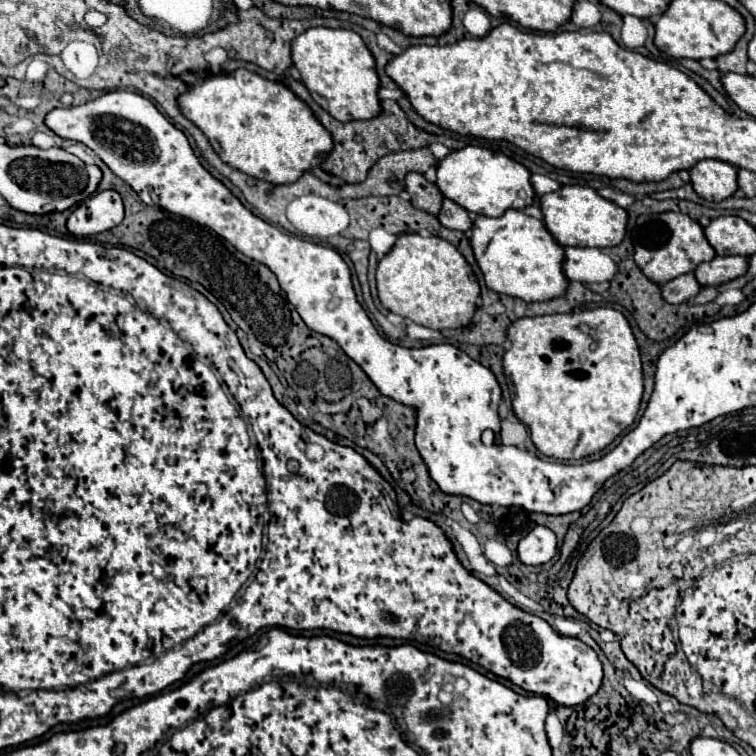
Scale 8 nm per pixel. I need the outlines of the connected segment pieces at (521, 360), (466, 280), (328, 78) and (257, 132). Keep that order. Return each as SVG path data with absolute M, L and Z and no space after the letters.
M594 307L572 313L522 317L510 323L508 345L502 359L504 375L512 381L514 415L528 425L532 443L546 457L570 461L602 451L628 429L642 401L642 363L638 343L626 317L612 307Z
M418 233L400 235L394 247L378 261L376 287L378 287L378 299L388 311L436 331L466 327L476 313L476 299L480 295L480 287L472 273L472 267L466 263L460 251L440 237L422 237Z
M310 27L292 41L292 63L300 71L302 83L312 99L334 119L348 121L348 115L352 119L372 119L380 115L380 81L374 69L374 57L358 33L350 29Z
M236 69L236 71L228 73L228 75L208 75L208 77L204 77L200 83L190 85L188 91L182 93L182 97L178 97L178 105L182 109L182 115L186 119L194 121L194 125L198 125L198 129L202 129L202 133L212 143L214 151L222 157L222 161L226 161L230 167L234 167L234 169L238 169L238 171L242 171L246 175L252 175L256 179L264 179L264 181L270 181L270 183L294 183L304 171L310 171L316 165L320 165L324 161L322 157L326 157L330 153L330 149L332 149L332 137L330 137L330 133L318 123L318 119L314 117L314 113L310 113L310 107L302 99L298 99L286 85L282 85L278 81L268 81L268 79L256 75L256 73L248 71L248 69Z

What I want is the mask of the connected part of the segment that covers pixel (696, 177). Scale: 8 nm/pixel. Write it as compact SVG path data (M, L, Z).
M704 159L690 169L690 183L698 197L706 201L722 201L736 189L736 167L726 161Z

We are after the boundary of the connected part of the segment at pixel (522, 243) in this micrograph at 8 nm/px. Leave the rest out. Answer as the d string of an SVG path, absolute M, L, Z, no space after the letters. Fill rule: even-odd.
M508 209L500 217L478 215L472 221L470 245L484 281L496 293L524 301L550 301L564 295L568 279L562 273L564 249L548 233L542 221L518 209Z

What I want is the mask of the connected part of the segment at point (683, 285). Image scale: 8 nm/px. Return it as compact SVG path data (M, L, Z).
M684 273L668 283L664 283L662 287L662 297L668 301L668 303L674 303L674 305L680 305L680 303L686 303L690 301L698 291L700 291L700 285L698 281L694 279L692 273Z

